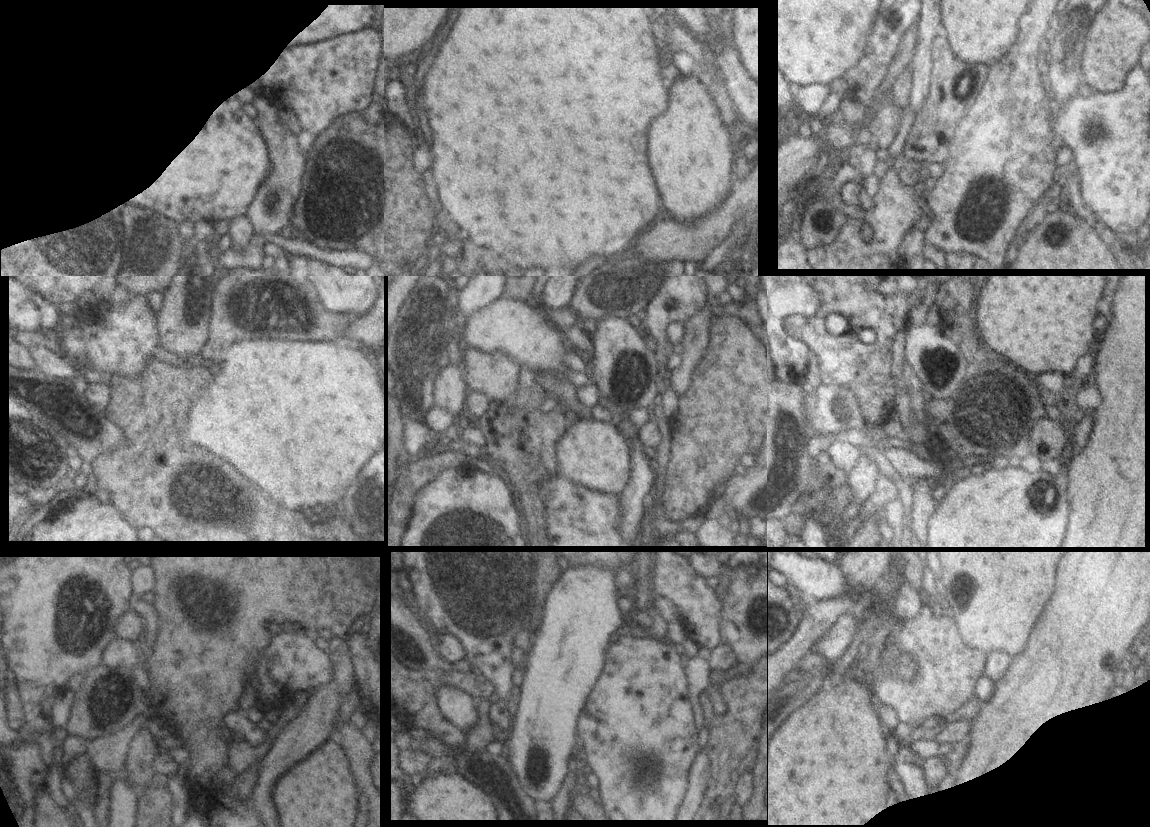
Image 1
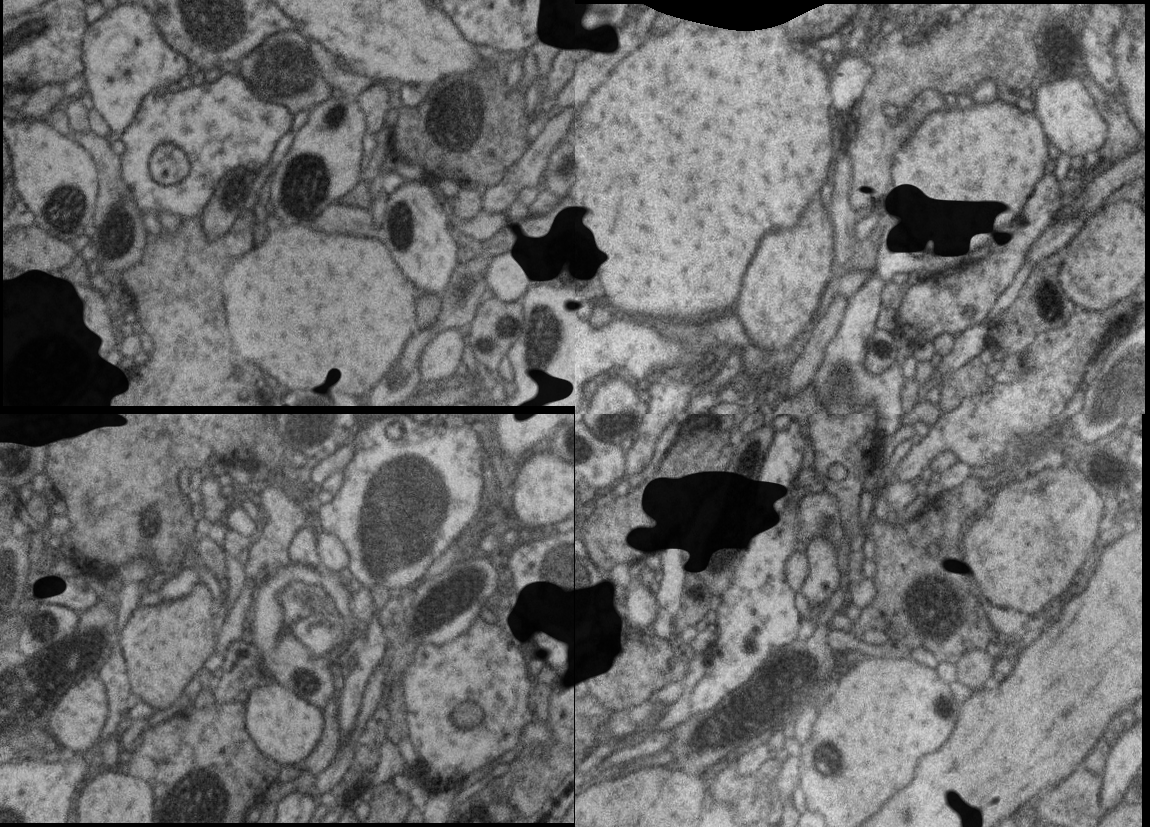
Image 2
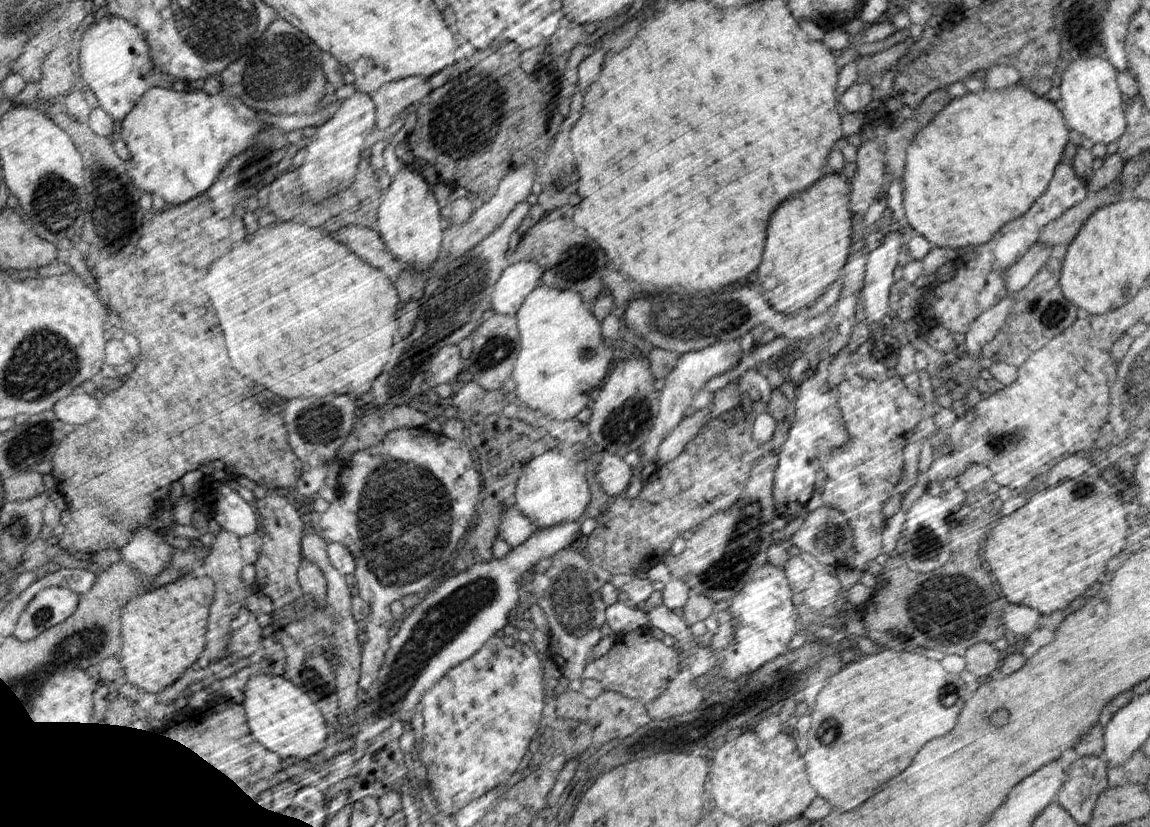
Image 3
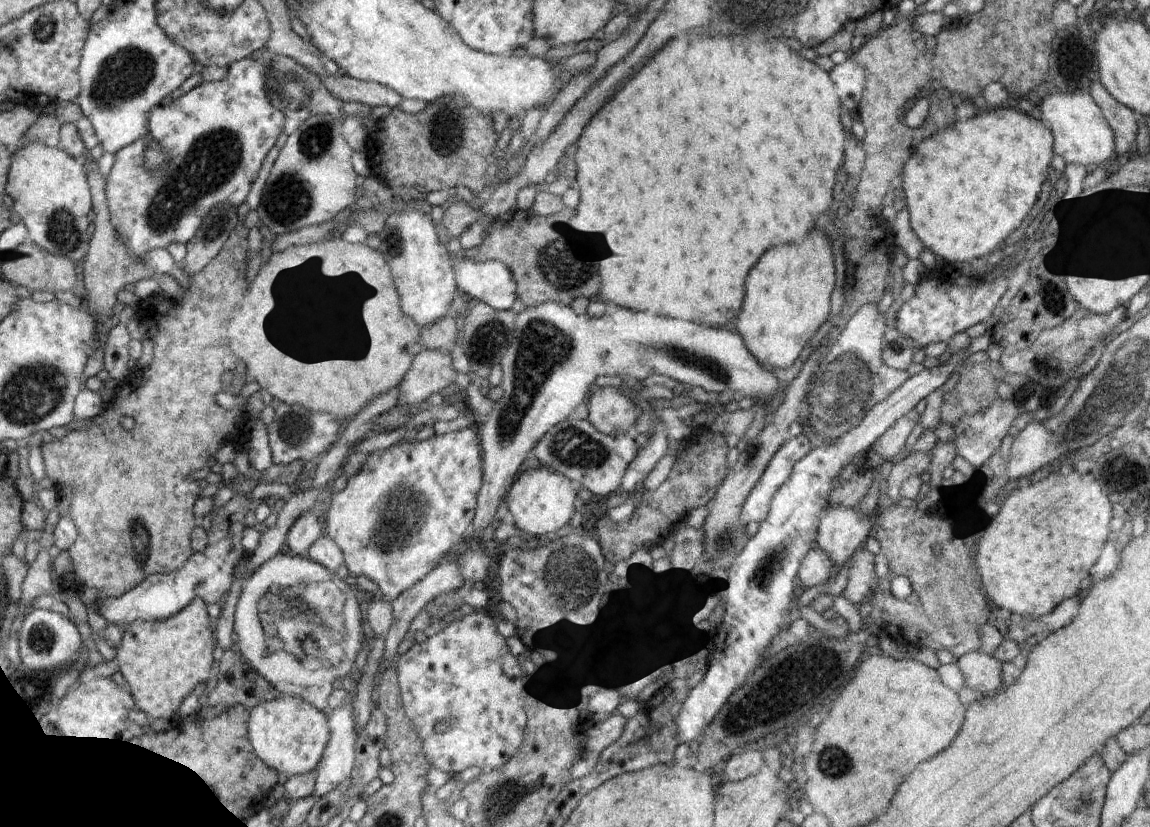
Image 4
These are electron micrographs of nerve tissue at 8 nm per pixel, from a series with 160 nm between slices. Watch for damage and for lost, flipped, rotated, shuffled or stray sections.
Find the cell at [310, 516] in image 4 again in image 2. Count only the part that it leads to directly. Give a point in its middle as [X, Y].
[305, 550]

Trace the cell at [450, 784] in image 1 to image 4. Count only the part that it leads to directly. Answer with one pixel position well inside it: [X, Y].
[291, 735]

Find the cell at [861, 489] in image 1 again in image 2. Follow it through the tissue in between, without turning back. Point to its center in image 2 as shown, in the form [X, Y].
[824, 580]

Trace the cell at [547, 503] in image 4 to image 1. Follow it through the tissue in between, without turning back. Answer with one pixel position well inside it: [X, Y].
[592, 453]

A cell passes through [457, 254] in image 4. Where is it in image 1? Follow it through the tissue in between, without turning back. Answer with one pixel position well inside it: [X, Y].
[487, 282]

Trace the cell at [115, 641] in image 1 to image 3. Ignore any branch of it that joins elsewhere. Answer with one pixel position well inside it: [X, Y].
[78, 409]

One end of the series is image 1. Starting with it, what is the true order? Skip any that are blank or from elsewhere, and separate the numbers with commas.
1, 3, 2, 4

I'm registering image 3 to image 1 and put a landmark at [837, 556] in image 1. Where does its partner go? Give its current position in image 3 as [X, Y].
[735, 653]

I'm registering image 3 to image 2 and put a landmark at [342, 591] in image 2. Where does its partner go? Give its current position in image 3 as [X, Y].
[346, 595]

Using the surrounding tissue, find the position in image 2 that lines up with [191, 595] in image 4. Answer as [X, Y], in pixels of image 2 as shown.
[190, 590]

